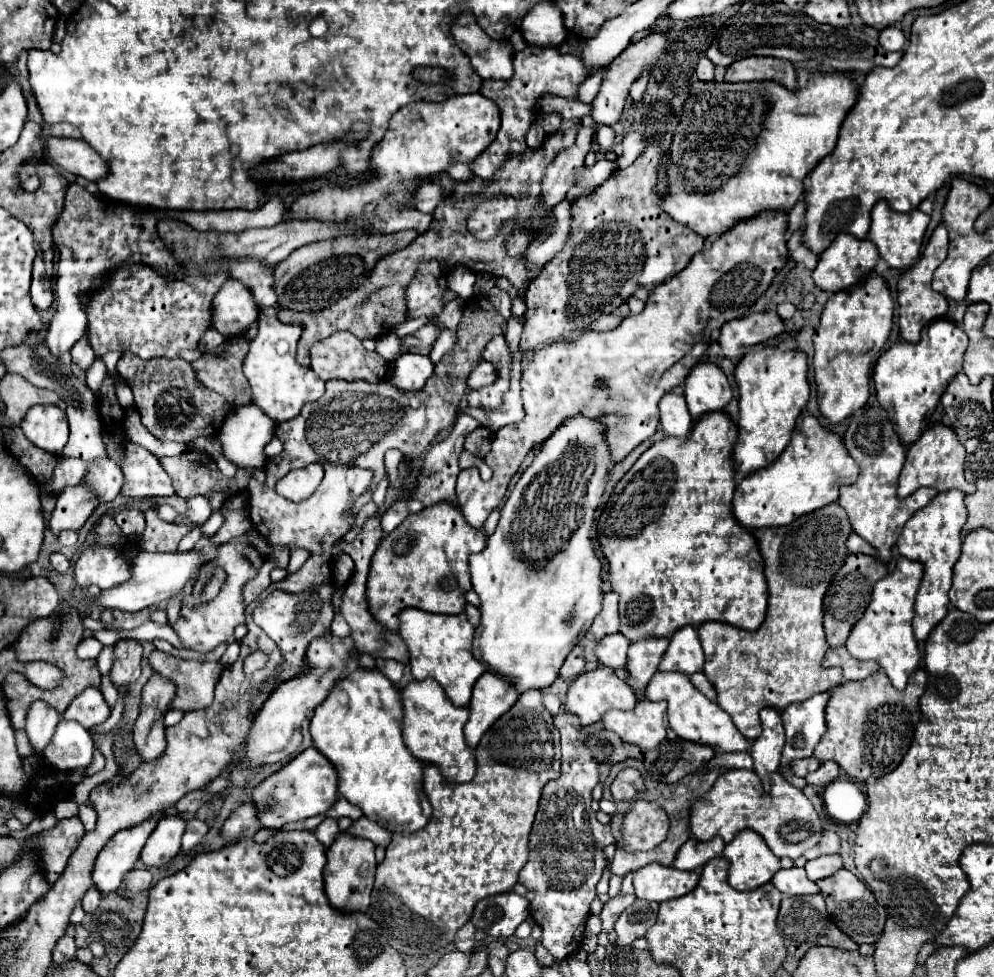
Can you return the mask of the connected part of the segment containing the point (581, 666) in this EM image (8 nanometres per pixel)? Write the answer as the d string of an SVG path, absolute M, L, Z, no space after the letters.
M575 645L573 651L567 655L565 663L559 669L559 677L565 681L573 681L585 671L585 657L583 657L583 647Z

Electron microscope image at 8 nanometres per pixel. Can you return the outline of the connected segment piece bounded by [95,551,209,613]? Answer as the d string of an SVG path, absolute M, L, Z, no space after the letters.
M139 551L133 561L133 577L131 581L117 585L105 593L99 595L95 601L97 605L105 609L119 609L119 611L141 611L147 607L157 605L159 601L169 601L179 591L183 591L185 583L195 577L195 571L199 571L209 559L203 559L199 551L185 551L185 553L149 553Z

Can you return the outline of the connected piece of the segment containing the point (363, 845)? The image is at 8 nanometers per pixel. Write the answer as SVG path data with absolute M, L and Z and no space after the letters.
M339 833L335 843L327 849L325 865L325 893L333 907L343 911L367 911L371 903L371 889L375 879L375 845L361 837L351 837L349 833Z

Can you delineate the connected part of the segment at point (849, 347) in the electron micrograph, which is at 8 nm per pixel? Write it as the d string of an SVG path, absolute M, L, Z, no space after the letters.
M871 273L871 281L863 281L863 285L855 285L855 289L845 289L843 293L833 293L829 297L821 323L813 335L813 369L819 407L831 423L843 421L867 403L875 361L879 359L893 327L893 307L887 281L879 273Z

